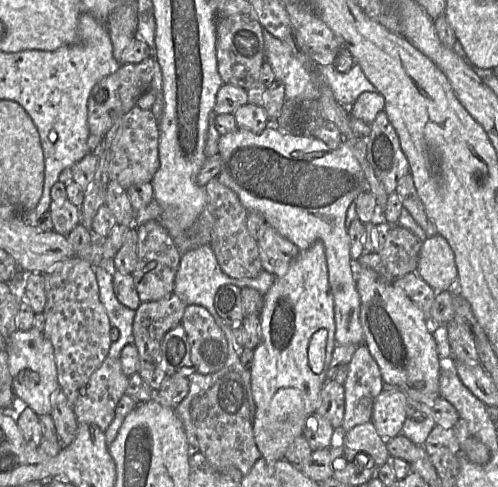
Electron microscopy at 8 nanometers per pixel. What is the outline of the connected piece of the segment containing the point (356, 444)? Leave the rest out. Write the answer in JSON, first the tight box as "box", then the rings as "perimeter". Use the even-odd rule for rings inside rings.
{"box":[337,421,391,468],"perimeter":[[[372,421],[357,425],[348,432],[340,433],[337,441],[348,449],[368,454],[377,468],[391,460],[386,448],[386,439],[377,433]]]}

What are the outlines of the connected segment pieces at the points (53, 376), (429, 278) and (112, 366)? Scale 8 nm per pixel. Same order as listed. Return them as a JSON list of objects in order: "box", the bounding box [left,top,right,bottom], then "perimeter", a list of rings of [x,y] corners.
[{"box":[7,327,60,416],"perimeter":[[[34,327],[27,331],[17,329],[7,339],[7,353],[15,396],[22,399],[38,416],[50,414],[54,393],[60,388],[51,342]]]},{"box":[416,234,458,291],"perimeter":[[[437,234],[424,240],[418,255],[416,273],[436,291],[452,290],[456,285],[458,273],[455,256],[443,236]]]},{"box":[72,357,128,432],"perimeter":[[[106,357],[80,390],[72,407],[78,424],[95,424],[105,432],[114,419],[117,403],[125,395],[128,382],[120,359]]]}]

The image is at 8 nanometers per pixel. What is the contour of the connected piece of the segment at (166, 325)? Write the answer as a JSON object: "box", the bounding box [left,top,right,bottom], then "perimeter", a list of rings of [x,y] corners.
{"box":[133,292,186,392],"perimeter":[[[173,292],[157,301],[141,302],[139,307],[135,310],[133,336],[134,345],[139,352],[138,373],[156,392],[160,389],[166,376],[162,367],[161,341],[169,330],[181,324],[186,307],[186,304]]]}

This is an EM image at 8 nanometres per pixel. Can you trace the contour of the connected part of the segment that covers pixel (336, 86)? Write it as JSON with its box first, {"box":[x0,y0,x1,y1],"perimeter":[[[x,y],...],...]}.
{"box":[319,62,377,107],"perimeter":[[[357,62],[344,73],[339,72],[334,64],[319,66],[319,71],[331,88],[335,99],[343,106],[350,107],[363,92],[377,91]]]}

